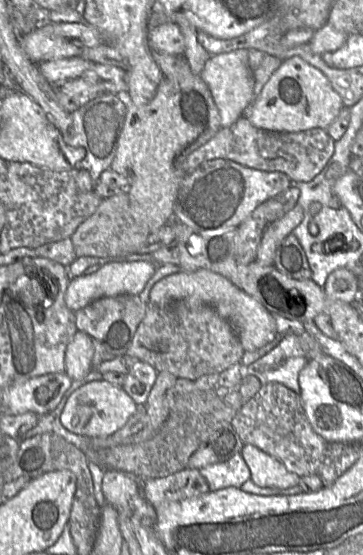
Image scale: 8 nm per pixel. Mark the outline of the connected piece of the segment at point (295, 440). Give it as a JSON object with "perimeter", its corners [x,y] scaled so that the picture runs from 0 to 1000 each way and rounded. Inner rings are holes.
{"perimeter":[[[766,688],[719,695],[650,742],[634,766],[672,800],[697,802],[774,831],[824,859],[876,854],[898,795],[865,778],[818,708]]]}

